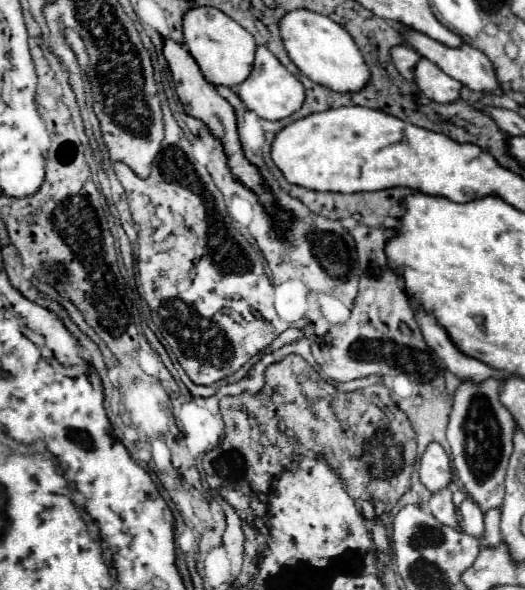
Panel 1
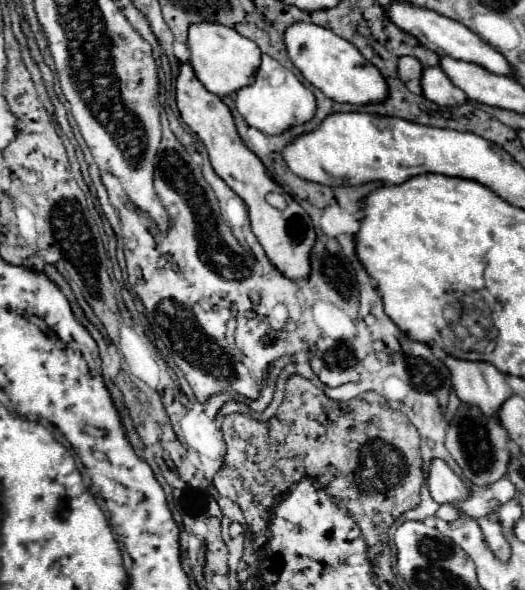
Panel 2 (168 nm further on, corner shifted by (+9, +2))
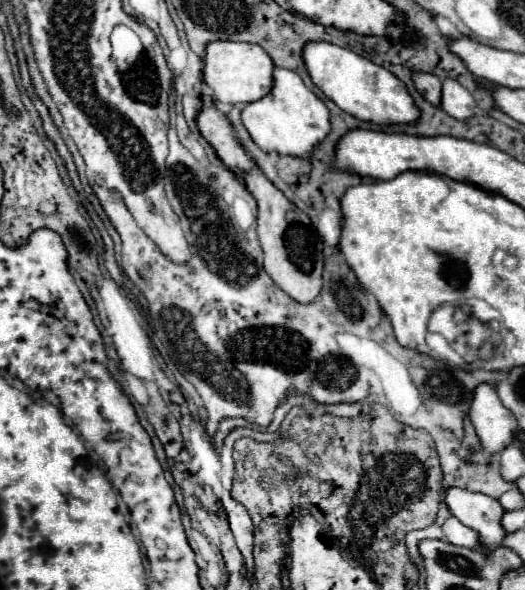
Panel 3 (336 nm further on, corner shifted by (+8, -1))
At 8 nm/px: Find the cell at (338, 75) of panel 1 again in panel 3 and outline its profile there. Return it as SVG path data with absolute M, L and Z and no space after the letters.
M315 41L315 43L307 43L303 51L303 59L313 83L325 93L325 97L329 97L345 113L361 121L369 121L377 125L395 125L395 123L409 125L421 117L421 109L415 105L403 81L399 81L387 69L371 63L369 59L349 49L325 41Z

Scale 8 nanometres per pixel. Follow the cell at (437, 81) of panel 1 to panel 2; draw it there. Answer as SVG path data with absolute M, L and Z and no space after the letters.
M426 66L422 70L420 84L422 84L422 94L434 104L458 106L466 102L466 94L460 88L456 88L438 66Z

